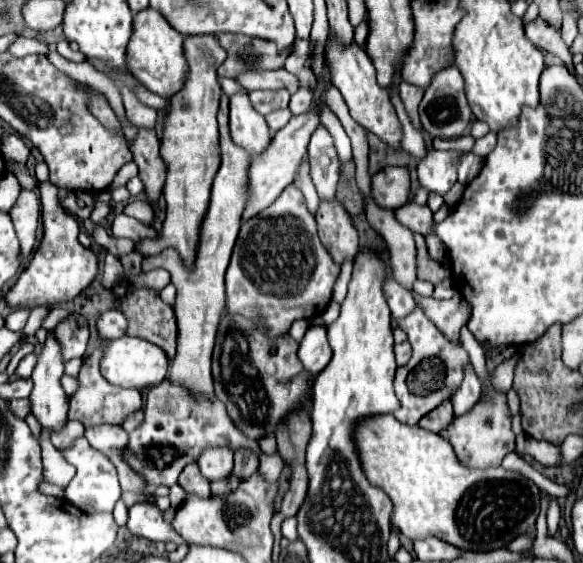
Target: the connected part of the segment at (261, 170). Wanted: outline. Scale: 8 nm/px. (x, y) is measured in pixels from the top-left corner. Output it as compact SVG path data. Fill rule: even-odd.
M303 113L303 115L295 115L291 117L291 121L279 129L275 135L273 135L273 145L251 159L249 163L249 205L245 205L245 213L243 213L243 221L251 219L253 215L261 213L263 209L267 209L277 197L279 193L293 183L295 179L295 173L299 169L299 163L301 159L307 155L307 145L309 145L309 137L311 133L321 125L317 113Z

